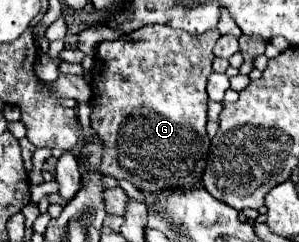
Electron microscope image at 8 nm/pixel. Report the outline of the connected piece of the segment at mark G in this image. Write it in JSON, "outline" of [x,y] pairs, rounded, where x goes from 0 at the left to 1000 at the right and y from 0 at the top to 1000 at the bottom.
{"outline":[[[485,103],[385,169],[338,169],[324,186],[318,269],[304,285],[311,409],[298,483],[311,533],[351,591],[344,665],[324,690],[331,715],[425,740],[485,798],[538,798],[565,781],[632,789],[645,773],[679,773],[672,707],[686,698],[699,616],[699,566],[686,550],[699,401],[686,351],[712,302],[712,186],[732,153],[732,120],[645,145],[565,103]]]}

